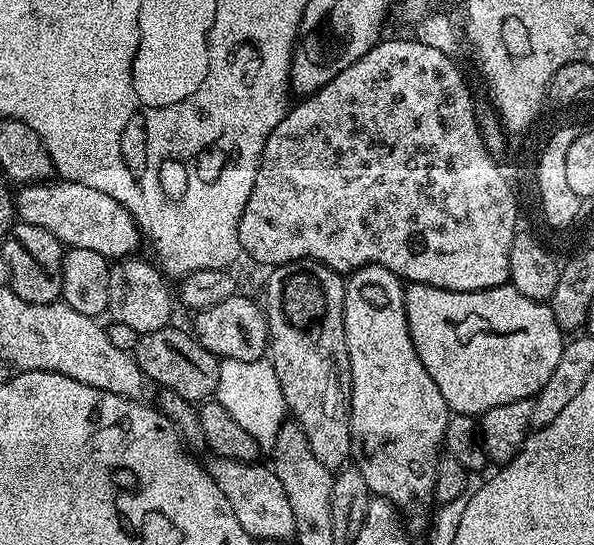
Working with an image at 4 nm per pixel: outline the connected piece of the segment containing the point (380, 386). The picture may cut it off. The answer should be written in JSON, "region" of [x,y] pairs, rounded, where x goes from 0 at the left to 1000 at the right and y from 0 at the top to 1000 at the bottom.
{"region":[[[614,484],[584,508],[579,532],[579,604],[593,688],[593,837],[628,912],[653,917],[675,934],[714,925],[734,901],[734,859],[741,851],[747,791],[758,761],[744,716],[717,686],[704,642],[690,620],[680,560],[682,523],[672,506],[635,484]]]}

